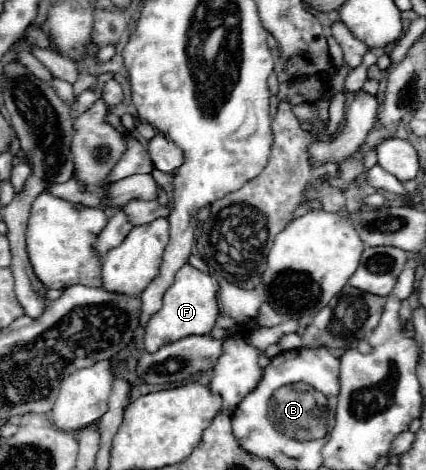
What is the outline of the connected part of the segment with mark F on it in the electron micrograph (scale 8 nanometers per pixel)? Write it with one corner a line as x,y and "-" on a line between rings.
185,264
177,274
175,274
175,282
173,286
165,292
163,296
163,306
157,314
153,314
145,326
145,336
143,336
143,346
147,348
147,352
159,350
161,346
173,342
173,340
181,340
187,334
209,334
211,328
215,326
219,308
215,302
215,294
217,294
217,280
189,264

